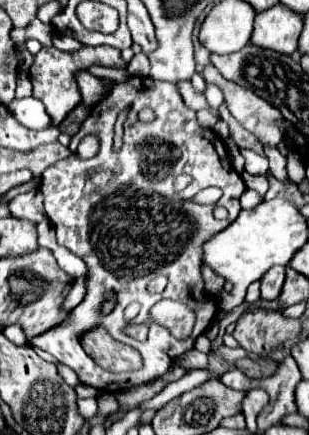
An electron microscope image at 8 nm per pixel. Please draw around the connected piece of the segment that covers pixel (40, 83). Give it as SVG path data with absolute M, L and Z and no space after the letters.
M104 45L97 48L85 46L77 52L59 52L57 48L51 46L51 50L41 48L41 52L35 56L31 72L29 72L29 78L33 82L33 96L45 104L47 114L53 118L55 126L59 126L59 122L81 102L79 88L75 84L75 72L89 70L89 66L109 66L109 68L125 70L127 62L123 62L119 49Z

